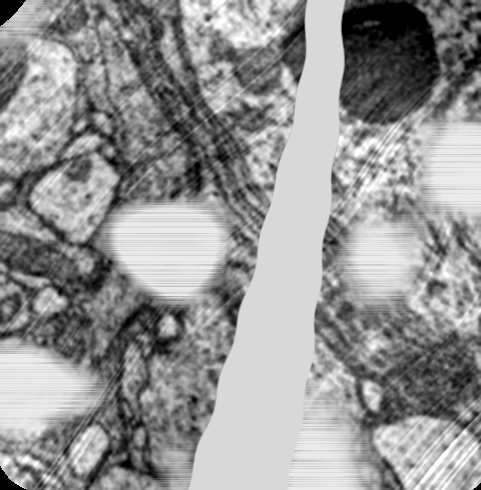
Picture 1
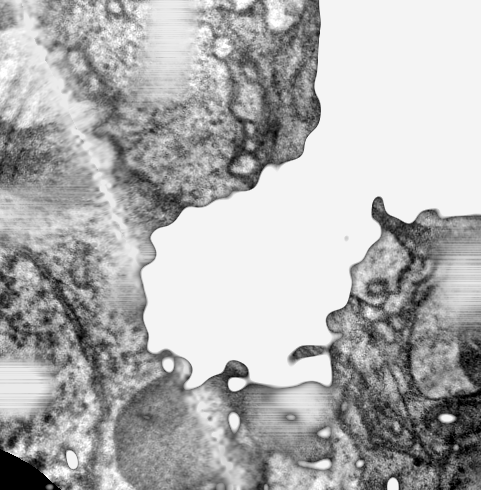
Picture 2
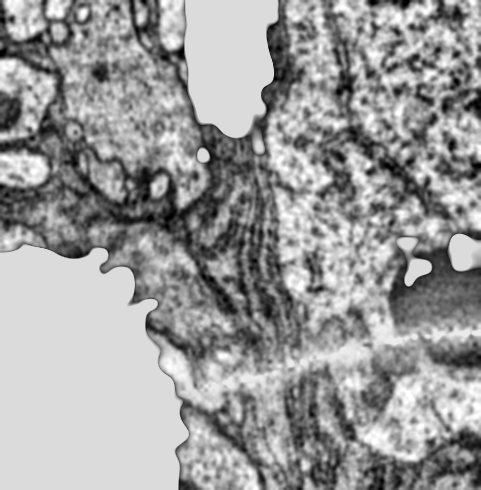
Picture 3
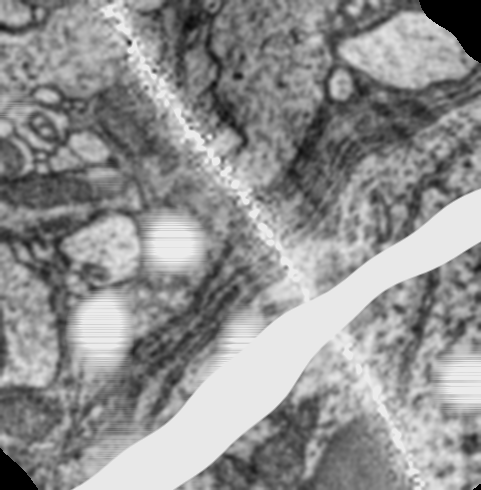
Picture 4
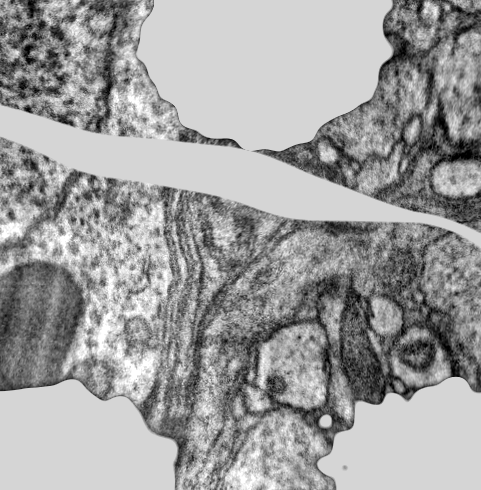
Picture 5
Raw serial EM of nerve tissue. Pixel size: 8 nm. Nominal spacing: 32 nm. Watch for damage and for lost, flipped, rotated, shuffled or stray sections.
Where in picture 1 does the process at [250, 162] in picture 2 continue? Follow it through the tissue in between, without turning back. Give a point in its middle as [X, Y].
[167, 326]

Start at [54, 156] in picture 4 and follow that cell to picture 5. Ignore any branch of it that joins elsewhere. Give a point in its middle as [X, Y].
[377, 348]

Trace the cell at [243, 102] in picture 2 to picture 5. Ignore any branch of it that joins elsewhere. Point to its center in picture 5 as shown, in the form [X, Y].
[370, 179]

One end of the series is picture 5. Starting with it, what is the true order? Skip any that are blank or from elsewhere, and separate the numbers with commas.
5, 1, 3, 4, 2

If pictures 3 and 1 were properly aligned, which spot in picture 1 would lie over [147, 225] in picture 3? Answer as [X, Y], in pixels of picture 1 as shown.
[142, 304]

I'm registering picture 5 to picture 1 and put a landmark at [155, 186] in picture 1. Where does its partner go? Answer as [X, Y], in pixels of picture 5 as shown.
[248, 314]

